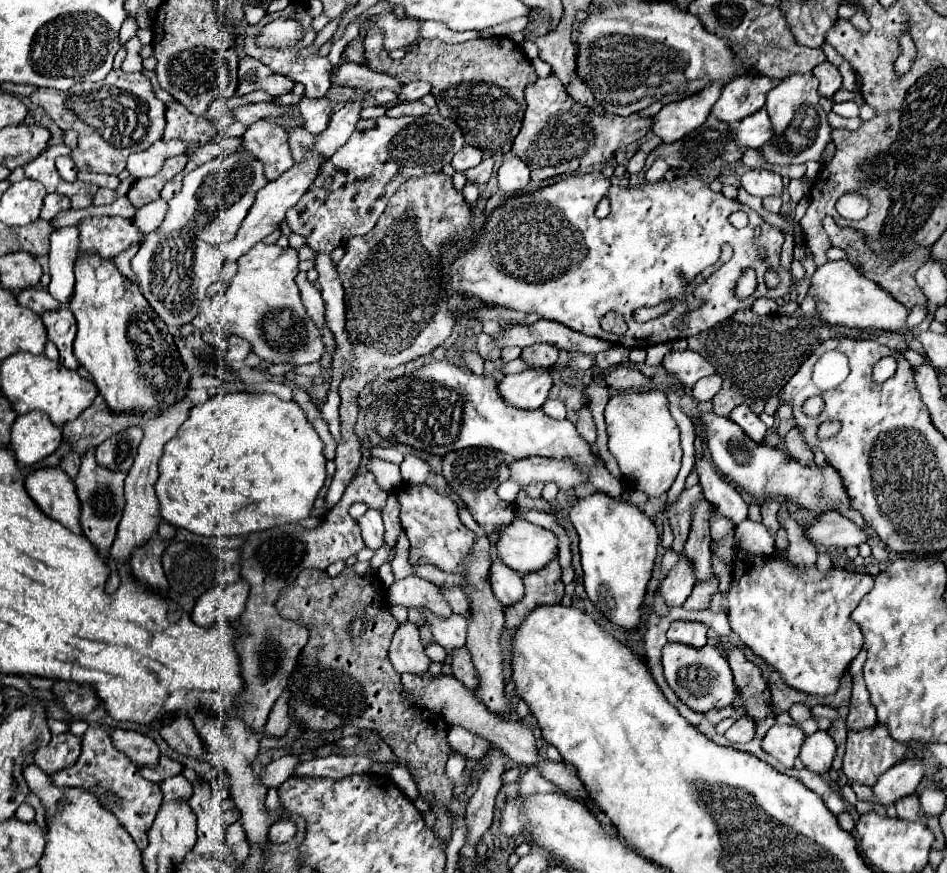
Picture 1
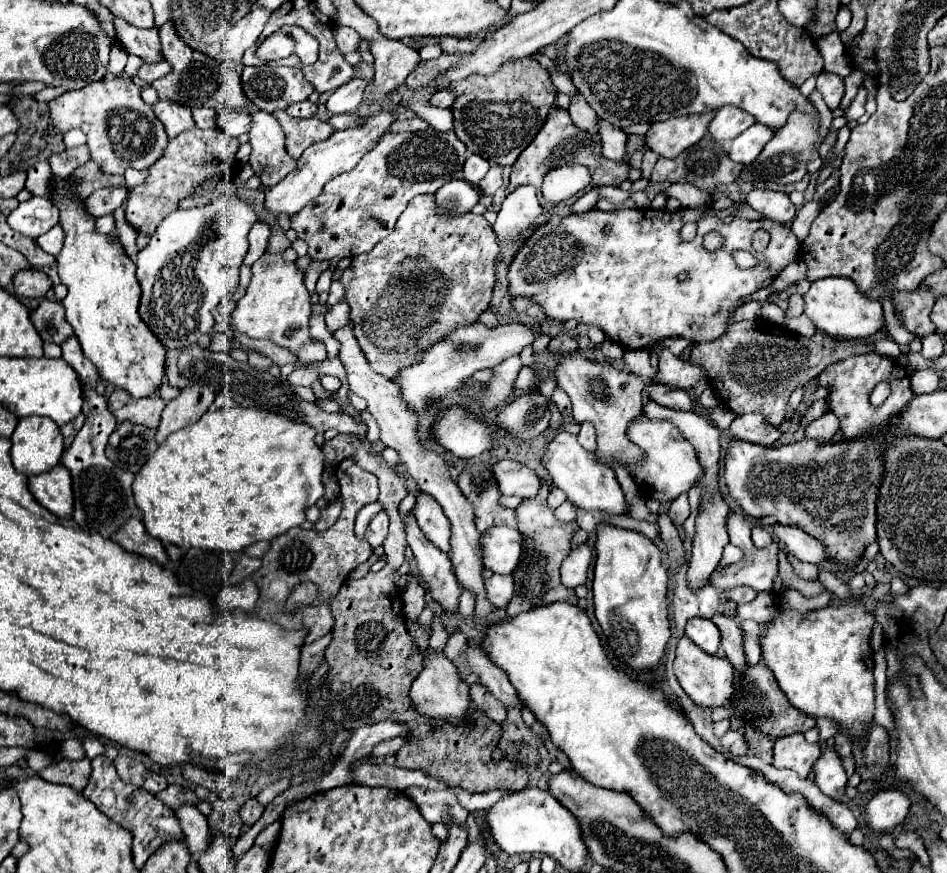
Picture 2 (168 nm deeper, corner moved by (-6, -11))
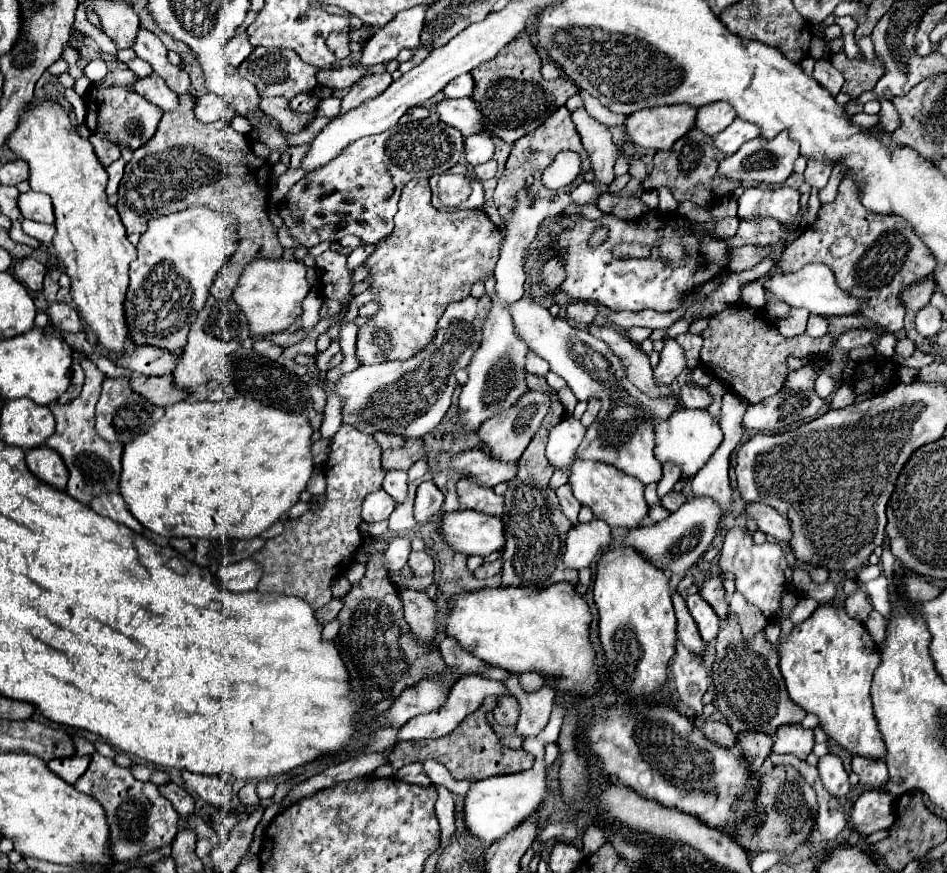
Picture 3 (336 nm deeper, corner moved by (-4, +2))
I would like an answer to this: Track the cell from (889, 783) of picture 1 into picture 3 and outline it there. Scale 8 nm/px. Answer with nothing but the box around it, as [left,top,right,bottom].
[852,790,896,836]

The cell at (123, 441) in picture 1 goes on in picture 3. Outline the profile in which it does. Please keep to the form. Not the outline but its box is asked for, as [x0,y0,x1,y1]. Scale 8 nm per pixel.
[96,378,164,446]

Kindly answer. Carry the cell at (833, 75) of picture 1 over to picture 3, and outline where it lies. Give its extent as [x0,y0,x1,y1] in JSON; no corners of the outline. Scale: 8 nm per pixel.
[814,60,844,96]

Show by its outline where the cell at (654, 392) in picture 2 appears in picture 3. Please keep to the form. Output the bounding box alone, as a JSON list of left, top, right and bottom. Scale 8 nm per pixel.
[680,384,712,408]

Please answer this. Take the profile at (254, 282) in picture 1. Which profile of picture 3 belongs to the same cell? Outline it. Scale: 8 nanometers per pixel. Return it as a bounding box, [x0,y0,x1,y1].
[234,258,310,334]

